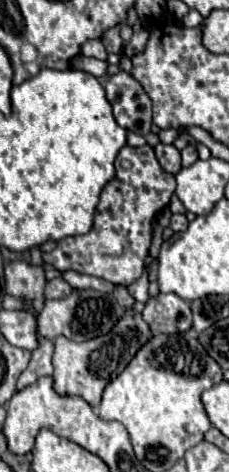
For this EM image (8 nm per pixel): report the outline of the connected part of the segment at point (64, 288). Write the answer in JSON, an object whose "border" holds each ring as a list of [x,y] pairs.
{"border":[[[56,277],[56,279],[50,279],[46,283],[46,289],[44,289],[44,297],[46,299],[60,299],[60,297],[66,297],[70,295],[72,287],[62,279],[62,277]]]}

